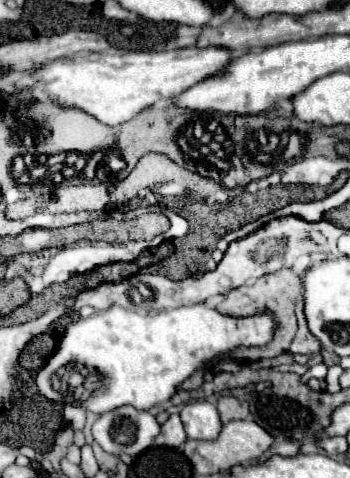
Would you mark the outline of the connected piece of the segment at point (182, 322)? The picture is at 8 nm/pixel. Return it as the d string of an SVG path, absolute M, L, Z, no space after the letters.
M111 305L105 311L99 311L87 319L73 321L65 327L55 353L37 373L37 387L39 393L45 395L49 401L81 405L87 411L99 415L123 405L133 405L135 409L147 411L171 399L175 387L181 385L191 373L195 373L195 369L199 369L205 361L241 345L267 345L273 337L273 331L275 321L269 313L235 319L221 315L215 309L207 309L203 305L189 305L171 311L161 311L155 315L141 315L121 305Z

